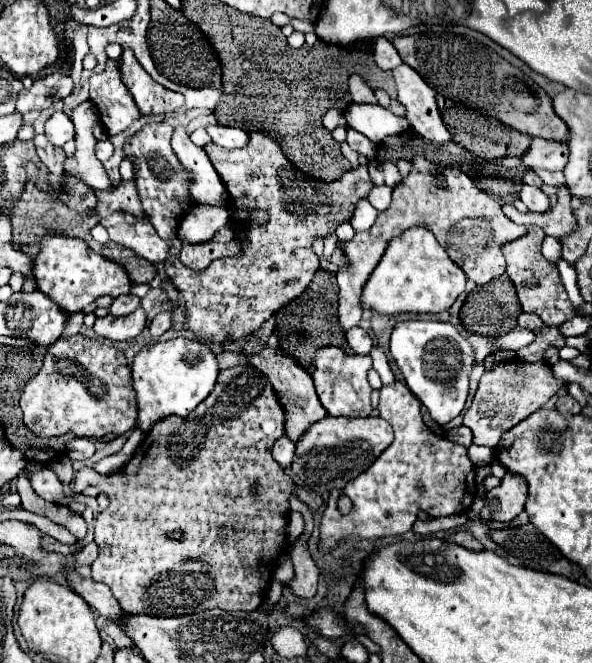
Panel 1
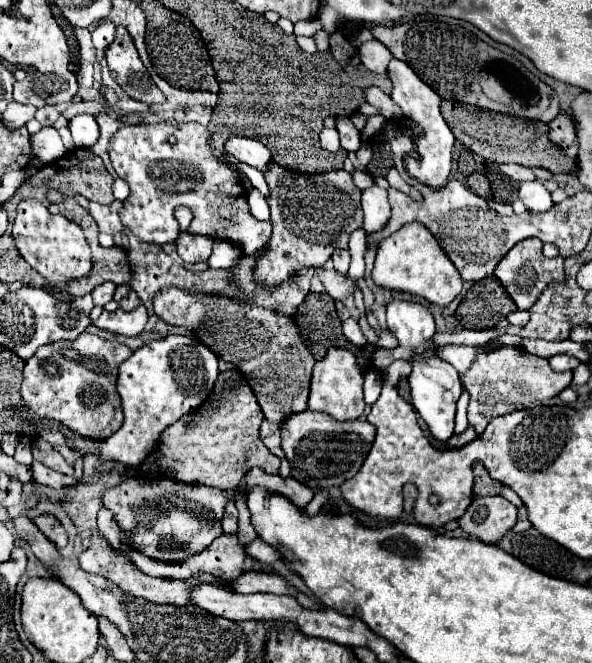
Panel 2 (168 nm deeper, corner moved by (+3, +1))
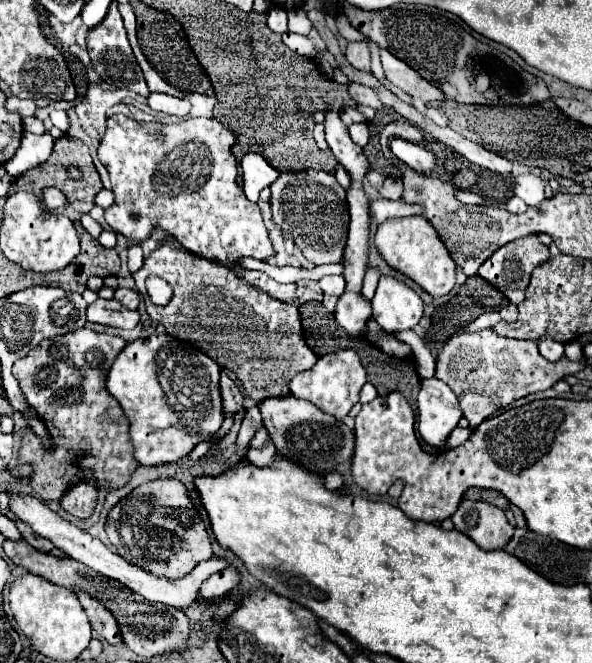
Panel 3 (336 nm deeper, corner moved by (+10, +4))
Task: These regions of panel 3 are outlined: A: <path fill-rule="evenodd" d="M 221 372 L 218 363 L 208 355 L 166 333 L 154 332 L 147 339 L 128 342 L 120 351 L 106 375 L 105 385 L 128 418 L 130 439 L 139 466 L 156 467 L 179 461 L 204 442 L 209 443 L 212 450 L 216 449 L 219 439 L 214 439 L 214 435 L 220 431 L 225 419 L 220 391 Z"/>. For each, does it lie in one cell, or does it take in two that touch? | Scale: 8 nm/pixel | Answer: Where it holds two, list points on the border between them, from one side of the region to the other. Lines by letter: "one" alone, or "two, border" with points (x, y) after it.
A: one

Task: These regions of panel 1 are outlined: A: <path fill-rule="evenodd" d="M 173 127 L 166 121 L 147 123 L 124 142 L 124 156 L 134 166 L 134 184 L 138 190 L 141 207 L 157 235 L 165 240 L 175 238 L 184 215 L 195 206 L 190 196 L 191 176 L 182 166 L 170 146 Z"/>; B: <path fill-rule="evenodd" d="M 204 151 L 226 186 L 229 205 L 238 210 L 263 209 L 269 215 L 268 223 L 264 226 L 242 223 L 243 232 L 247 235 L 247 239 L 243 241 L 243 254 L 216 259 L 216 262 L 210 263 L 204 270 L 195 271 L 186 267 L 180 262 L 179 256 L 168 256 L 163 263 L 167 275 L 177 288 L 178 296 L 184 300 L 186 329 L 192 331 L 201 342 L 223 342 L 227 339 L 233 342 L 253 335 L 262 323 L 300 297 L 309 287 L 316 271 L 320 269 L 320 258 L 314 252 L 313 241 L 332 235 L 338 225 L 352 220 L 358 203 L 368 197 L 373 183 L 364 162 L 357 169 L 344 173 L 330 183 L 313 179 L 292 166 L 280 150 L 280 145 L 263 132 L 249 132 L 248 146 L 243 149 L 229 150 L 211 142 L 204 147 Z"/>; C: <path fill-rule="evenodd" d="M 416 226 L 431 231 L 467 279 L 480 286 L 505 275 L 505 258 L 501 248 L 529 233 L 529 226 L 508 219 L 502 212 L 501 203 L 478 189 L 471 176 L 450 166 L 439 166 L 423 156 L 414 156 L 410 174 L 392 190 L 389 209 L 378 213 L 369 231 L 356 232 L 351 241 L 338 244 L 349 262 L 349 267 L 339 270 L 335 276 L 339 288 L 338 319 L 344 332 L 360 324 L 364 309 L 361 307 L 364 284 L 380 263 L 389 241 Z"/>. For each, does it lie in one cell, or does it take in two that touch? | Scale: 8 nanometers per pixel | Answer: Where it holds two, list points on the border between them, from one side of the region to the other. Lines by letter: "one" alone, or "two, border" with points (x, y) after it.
A: one
B: one
C: one

